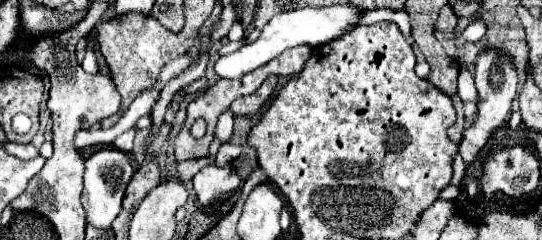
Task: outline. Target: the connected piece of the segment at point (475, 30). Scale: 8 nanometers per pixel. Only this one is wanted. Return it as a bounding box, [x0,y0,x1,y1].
[460,19,486,43]

